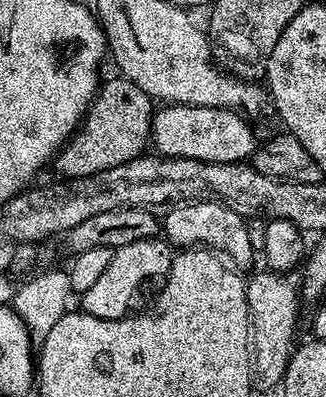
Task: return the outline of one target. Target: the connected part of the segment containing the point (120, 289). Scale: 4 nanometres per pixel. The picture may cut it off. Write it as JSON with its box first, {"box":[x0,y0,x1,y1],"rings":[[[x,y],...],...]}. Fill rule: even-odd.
{"box":[80,236,175,320],"rings":[[[152,236],[139,242],[130,242],[128,246],[113,249],[111,263],[103,275],[85,292],[80,293],[80,311],[104,320],[119,320],[130,311],[129,303],[133,295],[140,290],[141,284],[148,282],[152,276],[164,278],[169,275],[169,267],[175,252],[168,240]]]}

